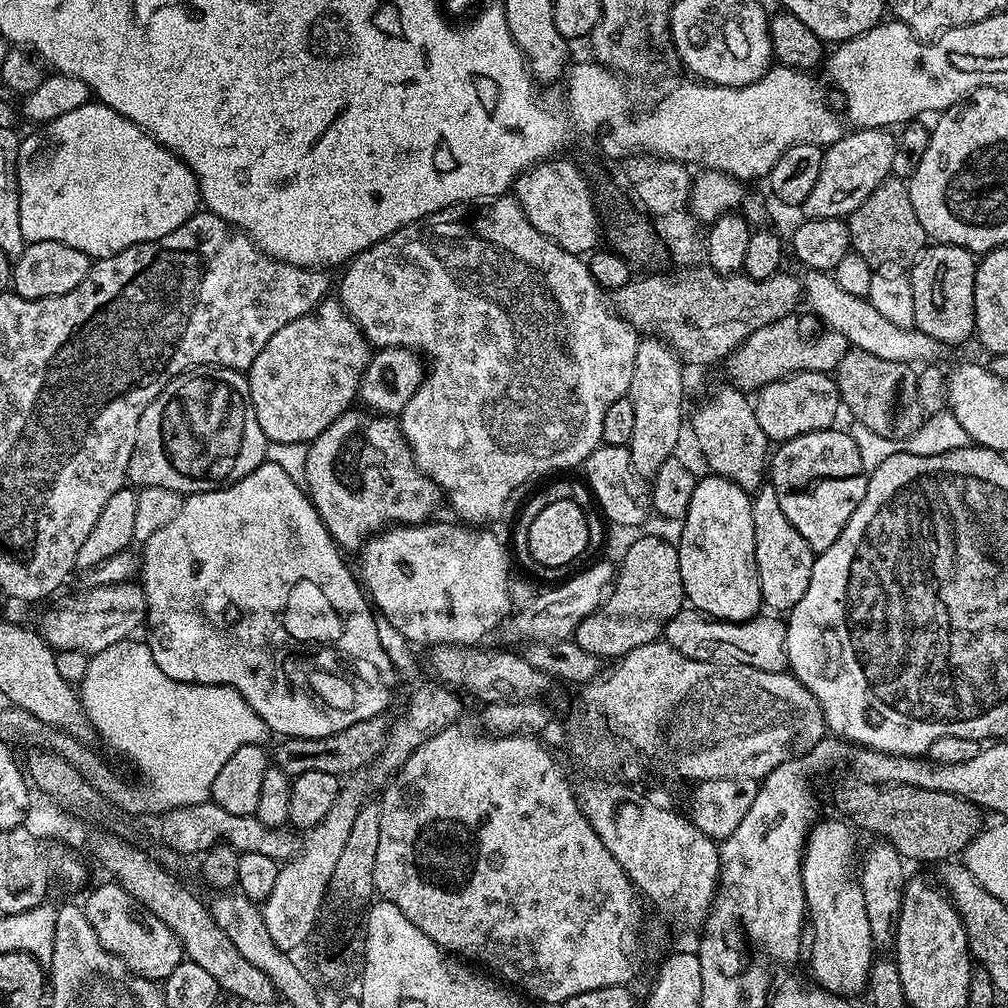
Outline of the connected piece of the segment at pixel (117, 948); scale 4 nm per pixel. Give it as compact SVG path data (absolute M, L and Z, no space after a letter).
M109 883L98 885L89 894L88 901L82 904L90 926L94 926L94 934L98 934L98 942L102 942L102 946L117 956L131 972L153 982L164 981L177 966L184 963L183 944L162 919L144 908L122 885Z

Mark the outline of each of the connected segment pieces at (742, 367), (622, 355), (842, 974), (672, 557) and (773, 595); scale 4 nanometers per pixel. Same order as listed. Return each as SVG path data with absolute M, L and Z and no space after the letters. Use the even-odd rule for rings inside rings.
M804 310L782 318L770 326L762 326L762 330L754 330L750 338L743 340L728 355L726 367L728 376L732 379L729 381L733 385L744 390L759 390L770 382L793 376L795 372L835 373L836 367L849 350L849 342L842 338L842 334L827 327L819 316Z
M514 196L497 197L493 202L487 204L478 207L466 204L453 205L451 208L445 208L443 212L436 212L421 221L407 224L405 228L399 228L394 235L388 236L385 240L378 241L377 244L370 245L366 251L359 252L357 256L352 257L352 259L348 261L346 267L343 269L343 272L345 271L344 277L340 280L340 293L338 293L340 303L343 304L344 309L348 311L348 317L357 324L373 349L410 347L414 350L419 349L428 361L428 369L424 380L418 386L414 398L410 398L410 402L406 402L404 411L399 413L398 423L400 429L404 431L404 441L408 443L408 448L412 451L414 462L420 467L421 472L436 483L441 493L446 497L447 503L449 500L449 502L452 503L453 510L461 516L457 517L472 526L491 525L488 523L490 523L491 520L498 519L499 516L503 514L504 503L506 503L527 480L532 480L535 476L544 476L547 472L556 472L559 468L579 469L581 465L583 465L584 459L588 457L595 448L600 447L602 443L602 422L606 419L606 410L614 402L618 402L627 397L630 378L634 374L634 354L636 353L636 345L638 343L638 333L636 329L632 328L617 314L615 308L612 307L611 303L609 303L605 297L604 300L600 297L603 296L602 289L594 282L587 263L585 263L581 257L562 250L562 246L558 246L550 238L546 238L541 231L534 230L534 226L530 226L525 212Z
M843 819L823 820L813 824L812 831L808 834L808 843L804 845L802 853L804 903L806 916L810 921L810 932L811 928L813 932L812 957L808 960L808 968L816 979L813 981L824 991L831 992L834 996L852 998L857 995L855 992L863 993L868 988L868 972L872 969L874 959L870 918L866 918L866 898L862 898L862 886L854 871L854 864L852 868L852 855L856 852L853 829Z
M640 536L624 552L624 561L614 576L614 583L599 608L577 626L574 639L578 646L601 658L622 658L638 646L661 639L664 628L685 607L686 597L678 547L660 536Z
M761 486L752 496L754 518L754 542L756 543L756 565L760 583L760 599L765 609L776 614L787 614L810 586L814 553L812 547L790 526L790 518L782 514L778 506L778 494L770 486Z

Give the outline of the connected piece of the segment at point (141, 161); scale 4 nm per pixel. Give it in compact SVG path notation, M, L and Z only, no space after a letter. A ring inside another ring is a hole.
M89 102L78 106L78 110L70 110L70 114L62 114L32 131L36 132L30 133L25 140L21 139L16 150L16 188L20 192L20 225L22 238L29 244L62 242L66 246L74 246L74 250L82 250L91 256L93 261L105 260L130 246L157 240L178 230L178 226L185 224L191 216L195 216L201 207L200 181L188 169L186 162L179 160L170 149L162 147L149 132L143 132L138 125L130 122L120 112L115 112L110 106Z

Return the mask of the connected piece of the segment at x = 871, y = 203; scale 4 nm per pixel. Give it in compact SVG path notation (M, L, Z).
M895 178L883 180L874 194L870 194L870 198L866 198L866 202L862 202L862 206L847 217L846 223L851 251L872 264L873 269L884 264L911 265L929 243L927 234L922 230L922 222L918 222L918 214L914 214L907 183Z

